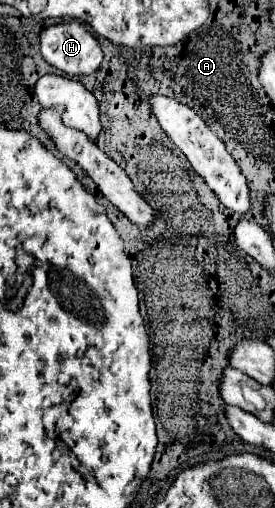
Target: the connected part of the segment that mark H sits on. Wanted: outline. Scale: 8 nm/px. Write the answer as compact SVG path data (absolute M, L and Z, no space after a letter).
M62 22L42 30L40 52L50 66L68 76L92 74L102 64L102 48L82 22Z

